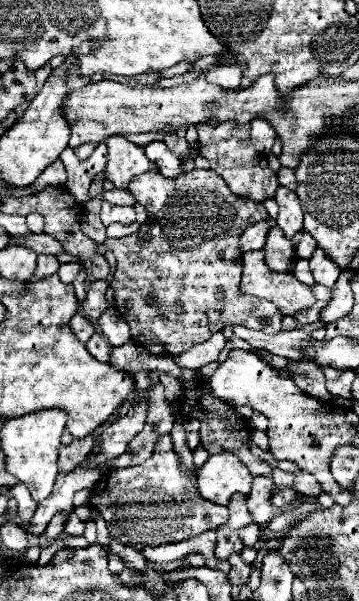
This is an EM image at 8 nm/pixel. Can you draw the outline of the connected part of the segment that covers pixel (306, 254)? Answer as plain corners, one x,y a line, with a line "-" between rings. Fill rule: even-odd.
308,232
302,234
302,240
300,240
300,244
296,246
296,254
298,254
300,258
310,258
310,256
314,254
314,238
312,238

